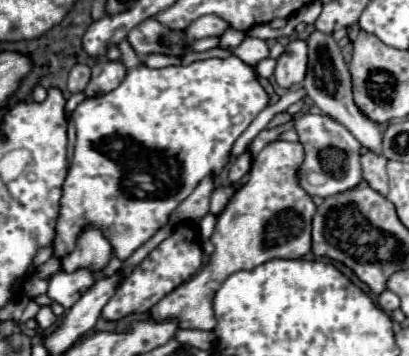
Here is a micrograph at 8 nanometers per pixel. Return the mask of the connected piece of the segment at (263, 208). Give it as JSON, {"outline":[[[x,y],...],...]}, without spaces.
{"outline":[[[275,140],[269,142],[253,160],[253,168],[249,174],[249,182],[243,184],[233,198],[229,200],[227,208],[217,216],[217,226],[211,236],[211,242],[215,244],[215,252],[211,254],[209,262],[189,280],[183,282],[179,288],[175,288],[171,294],[167,294],[159,304],[153,306],[151,316],[155,320],[165,318],[177,318],[181,328],[197,328],[197,330],[213,330],[215,328],[215,316],[213,316],[213,296],[219,290],[219,286],[239,270],[251,270],[271,258],[303,258],[311,250],[311,220],[315,214],[315,202],[313,198],[301,188],[299,184],[299,168],[303,164],[303,146],[299,142],[285,142]]]}

